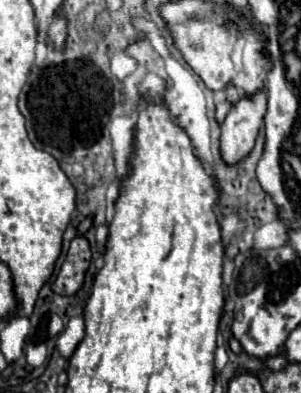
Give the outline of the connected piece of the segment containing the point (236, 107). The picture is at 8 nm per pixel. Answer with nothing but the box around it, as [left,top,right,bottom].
[220,89,266,163]

